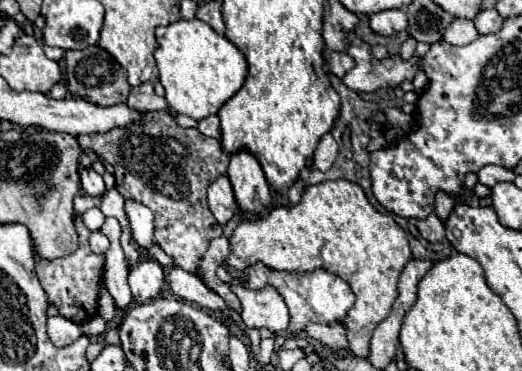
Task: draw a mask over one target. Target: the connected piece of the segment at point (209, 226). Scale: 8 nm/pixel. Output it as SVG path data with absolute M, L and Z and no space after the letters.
M150 111L150 117L146 117L146 121L130 125L130 129L110 129L110 133L90 133L78 139L84 149L92 149L96 155L112 163L116 189L124 199L142 203L154 213L154 239L174 259L174 265L196 273L196 267L208 243L222 235L222 227L206 205L208 185L220 175L226 175L230 163L226 153L220 149L220 141L202 135L198 129L180 127L166 111Z

